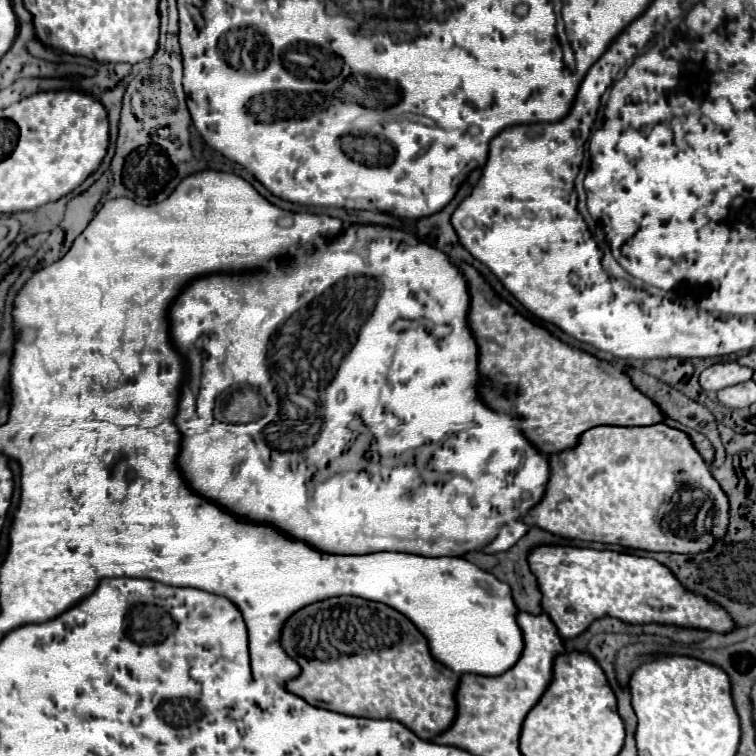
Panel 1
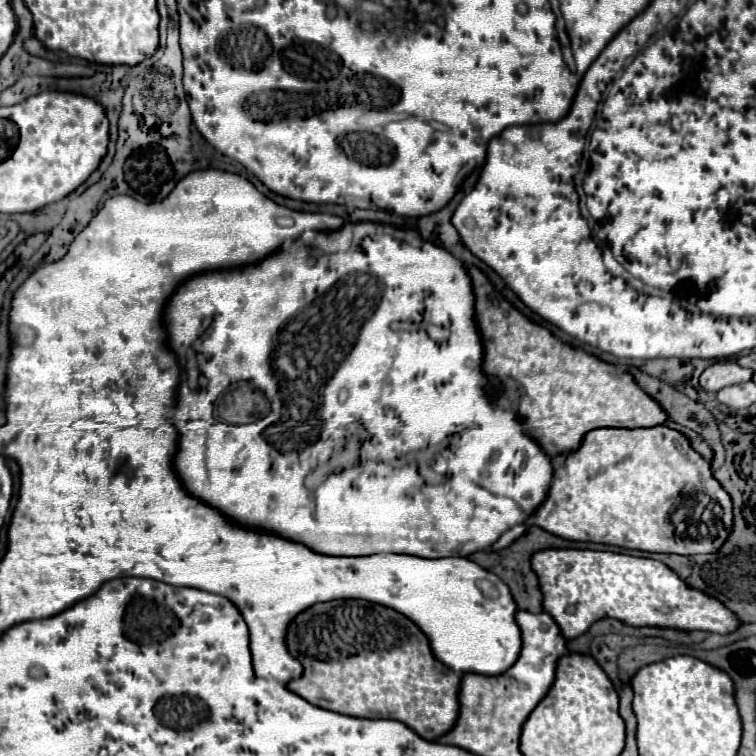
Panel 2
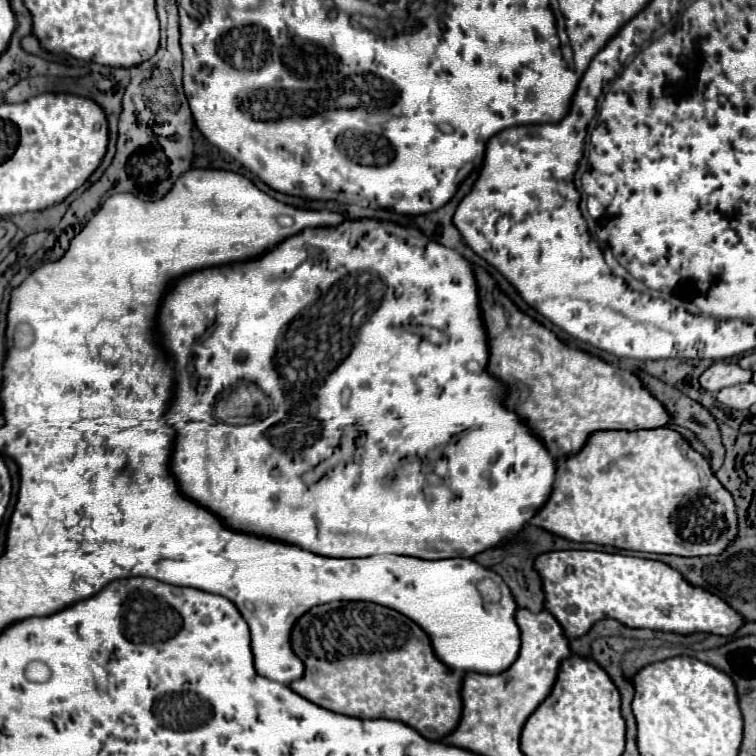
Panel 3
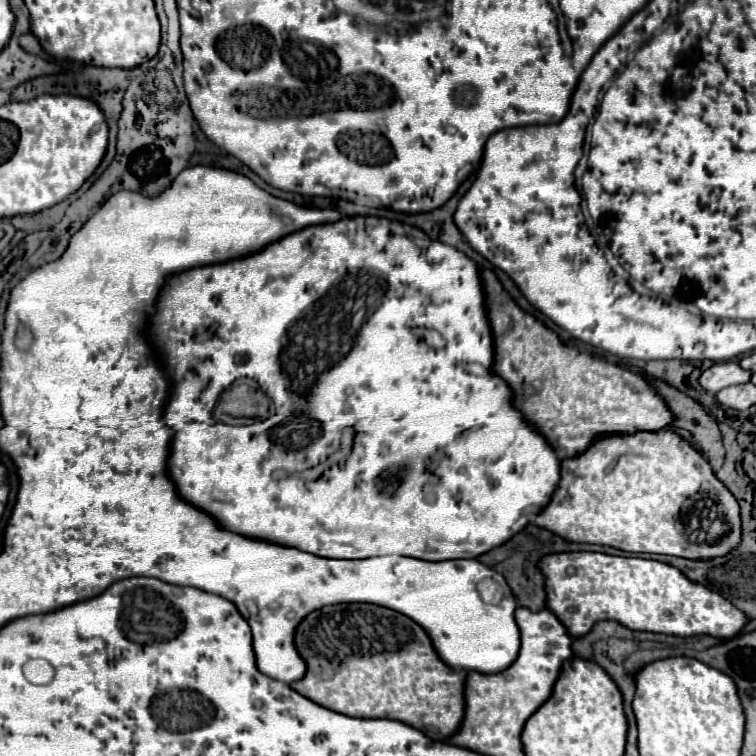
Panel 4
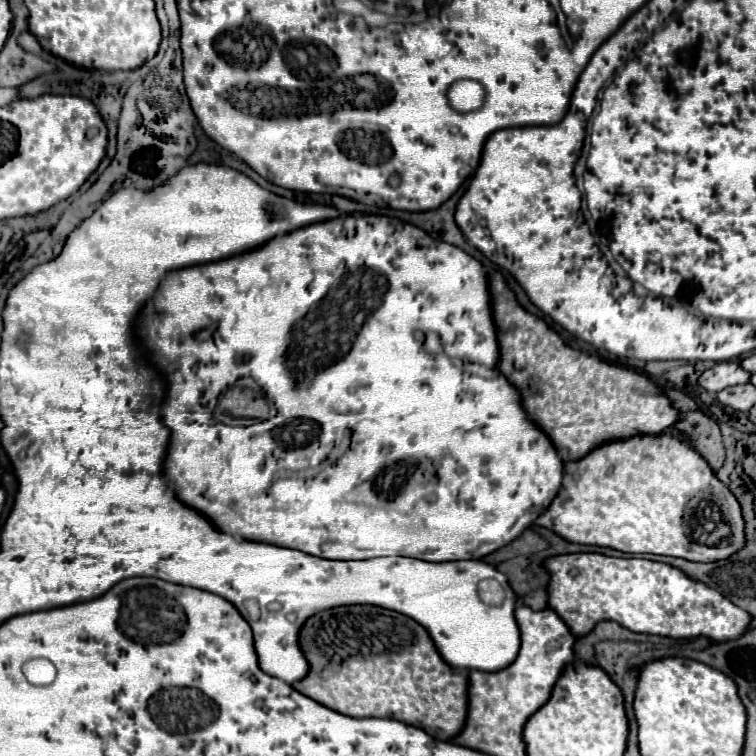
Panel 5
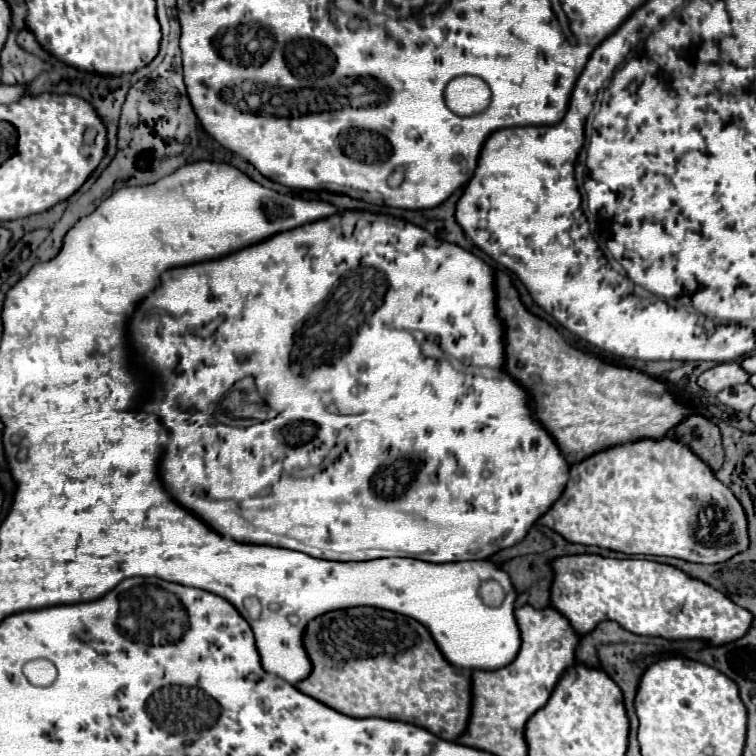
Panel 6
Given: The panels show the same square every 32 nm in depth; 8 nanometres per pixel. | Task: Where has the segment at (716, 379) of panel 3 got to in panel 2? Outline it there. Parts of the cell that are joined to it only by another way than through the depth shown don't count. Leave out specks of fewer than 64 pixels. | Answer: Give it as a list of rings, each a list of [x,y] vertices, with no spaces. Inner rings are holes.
[[[716,362],[702,372],[700,386],[706,392],[718,392],[726,386],[742,384],[748,380],[752,380],[752,370],[740,368],[736,362]]]

